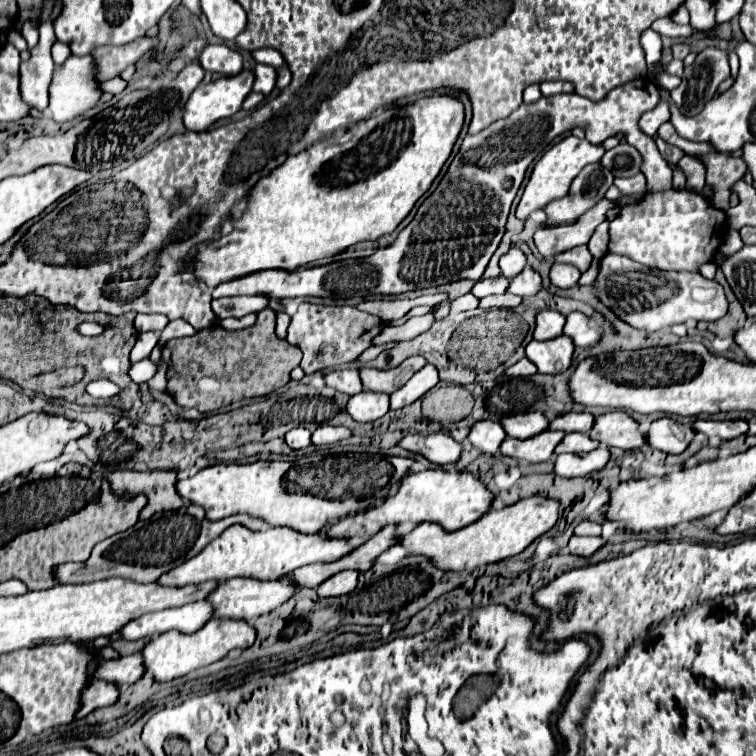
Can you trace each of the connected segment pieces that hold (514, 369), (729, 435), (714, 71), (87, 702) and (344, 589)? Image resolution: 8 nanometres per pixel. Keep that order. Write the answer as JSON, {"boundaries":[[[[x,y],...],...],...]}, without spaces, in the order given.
{"boundaries":[[[[522,358],[522,360],[516,362],[514,366],[510,366],[510,368],[506,370],[506,374],[508,374],[508,376],[532,376],[532,374],[536,374],[536,366],[534,366],[528,358]]],[[[696,420],[694,432],[702,432],[708,438],[718,436],[722,440],[734,440],[748,432],[746,420]]],[[[708,46],[696,54],[692,66],[684,68],[682,82],[670,92],[682,114],[694,116],[714,96],[718,84],[730,76],[728,54],[716,46]]],[[[92,680],[88,688],[84,688],[84,692],[80,694],[80,708],[76,712],[76,718],[84,718],[96,708],[112,706],[118,700],[118,694],[120,692],[114,684],[108,684],[104,680]]],[[[344,570],[338,572],[336,576],[324,580],[324,584],[318,586],[318,596],[342,596],[348,594],[356,588],[356,580],[358,580],[358,572],[352,570]]]]}

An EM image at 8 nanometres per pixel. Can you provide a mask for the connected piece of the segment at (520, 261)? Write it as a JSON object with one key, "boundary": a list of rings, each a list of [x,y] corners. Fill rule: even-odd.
{"boundary":[[[512,246],[502,258],[500,258],[500,268],[502,268],[502,274],[506,278],[512,278],[512,276],[518,276],[526,266],[526,254],[518,248],[518,246]]]}

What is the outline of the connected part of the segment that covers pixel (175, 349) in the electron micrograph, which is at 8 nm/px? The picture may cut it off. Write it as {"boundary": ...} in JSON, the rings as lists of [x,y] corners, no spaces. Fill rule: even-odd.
{"boundary":[[[264,308],[250,328],[226,330],[214,324],[190,338],[166,342],[162,360],[168,366],[168,390],[174,394],[178,406],[184,404],[182,408],[216,412],[244,398],[269,395],[278,384],[286,386],[290,372],[302,360],[302,352],[274,334],[274,320],[274,310]],[[260,356],[264,356],[264,362],[260,362]]]}

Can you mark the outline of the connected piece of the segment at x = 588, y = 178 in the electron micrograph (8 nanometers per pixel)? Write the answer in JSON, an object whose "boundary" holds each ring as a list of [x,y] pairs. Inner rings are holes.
{"boundary":[[[600,162],[588,164],[580,176],[570,186],[570,192],[566,198],[552,200],[546,210],[546,226],[562,226],[572,224],[582,216],[588,208],[592,208],[598,200],[604,198],[606,190],[612,186],[614,174],[612,170],[604,168]]]}

